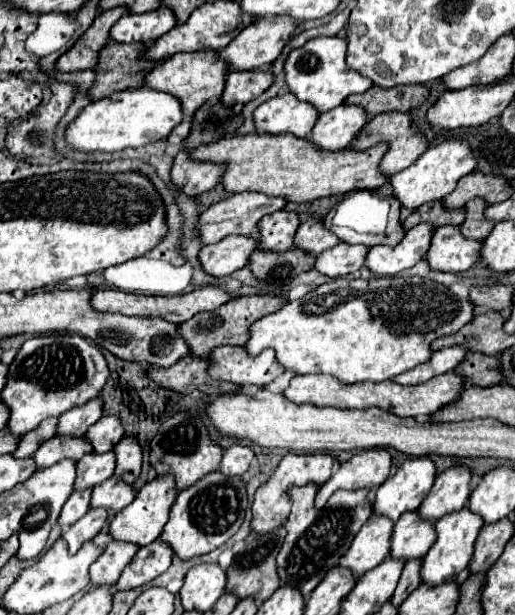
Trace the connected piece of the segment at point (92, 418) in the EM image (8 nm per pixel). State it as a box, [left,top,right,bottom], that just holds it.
[57,398,101,436]

